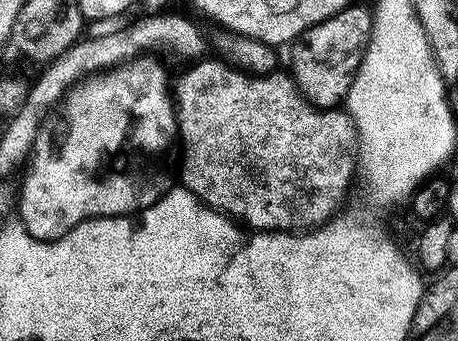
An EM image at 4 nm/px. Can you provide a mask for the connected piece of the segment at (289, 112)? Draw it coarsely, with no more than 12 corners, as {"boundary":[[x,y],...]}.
{"boundary":[[199,60],[182,185],[251,232],[326,226],[359,134],[287,72]]}

